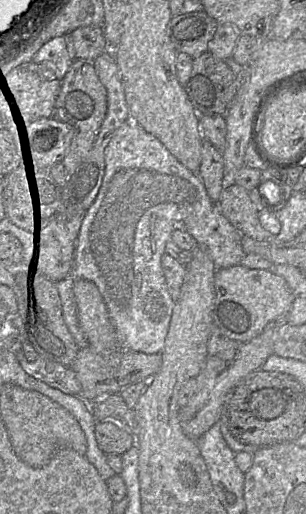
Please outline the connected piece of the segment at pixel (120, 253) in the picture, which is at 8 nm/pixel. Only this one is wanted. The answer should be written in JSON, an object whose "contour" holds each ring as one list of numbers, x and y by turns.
{"contour":[[130,117,130,120,116,131,105,149,105,174,95,201,84,214,78,233,73,263,73,274,76,279,91,281,98,288,107,307,111,323,114,327,118,348,121,350,141,352,144,354,160,354,164,348,172,312,176,303,172,300,168,292,161,266,161,259,165,254,167,242,171,240,171,235,176,230,181,230,191,235,193,239,195,239,197,246,212,260,217,270,237,266,245,256,242,248,243,235,229,223,229,221,219,211,217,204,209,198,205,190,205,186,198,174,191,172,183,166,156,137,147,133,144,129,133,122]]}

